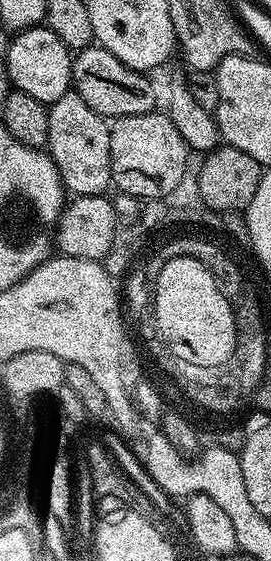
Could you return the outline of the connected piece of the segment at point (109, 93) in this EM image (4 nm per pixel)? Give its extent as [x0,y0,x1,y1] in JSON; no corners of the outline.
[73,44,157,120]

